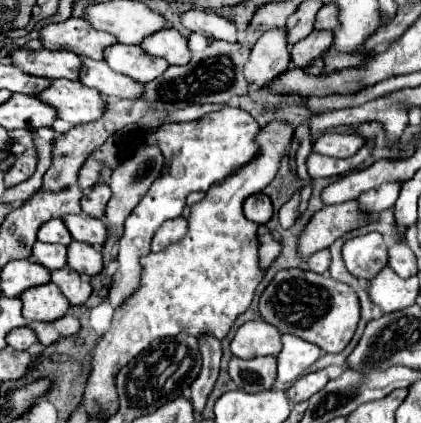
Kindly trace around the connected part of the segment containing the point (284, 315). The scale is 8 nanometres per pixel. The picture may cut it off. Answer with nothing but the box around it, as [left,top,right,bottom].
[261,270,359,352]

